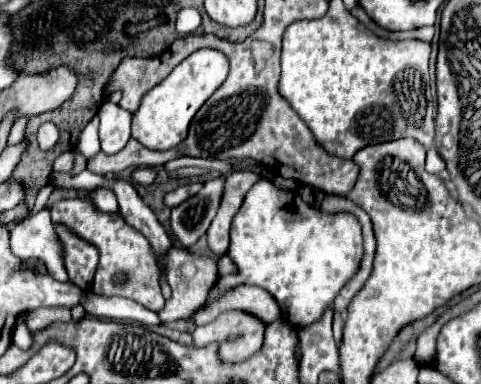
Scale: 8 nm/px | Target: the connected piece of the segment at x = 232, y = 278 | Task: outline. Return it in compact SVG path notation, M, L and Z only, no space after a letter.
M262 179L248 191L232 221L228 255L238 265L238 273L220 277L206 305L242 283L258 285L276 299L282 319L290 327L302 329L320 321L326 309L332 309L340 289L360 271L362 225L352 213L326 213L318 205L306 203L296 191L278 189L272 181Z

